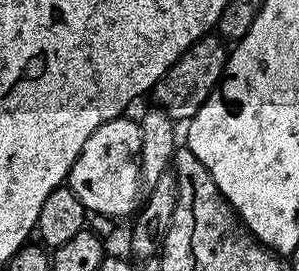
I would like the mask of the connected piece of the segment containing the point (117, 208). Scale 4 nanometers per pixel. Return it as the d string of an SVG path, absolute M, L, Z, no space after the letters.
M124 115L109 119L81 147L81 155L71 168L69 187L81 199L88 214L100 213L112 219L130 218L136 212L141 197L139 160L141 159L141 131L138 120Z

